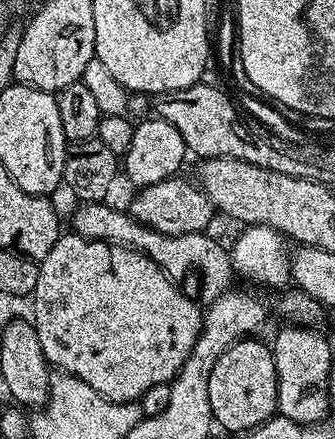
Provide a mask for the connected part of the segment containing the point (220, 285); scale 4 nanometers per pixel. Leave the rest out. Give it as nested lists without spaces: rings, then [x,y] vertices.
[[[87,202],[75,216],[74,231],[88,240],[106,240],[109,244],[120,244],[126,248],[145,254],[169,279],[183,282],[191,271],[203,275],[204,301],[216,300],[221,294],[232,291],[231,254],[226,247],[222,248],[207,232],[194,232],[180,236],[166,236],[141,222],[137,222],[126,211],[118,212],[110,208],[107,202]]]

